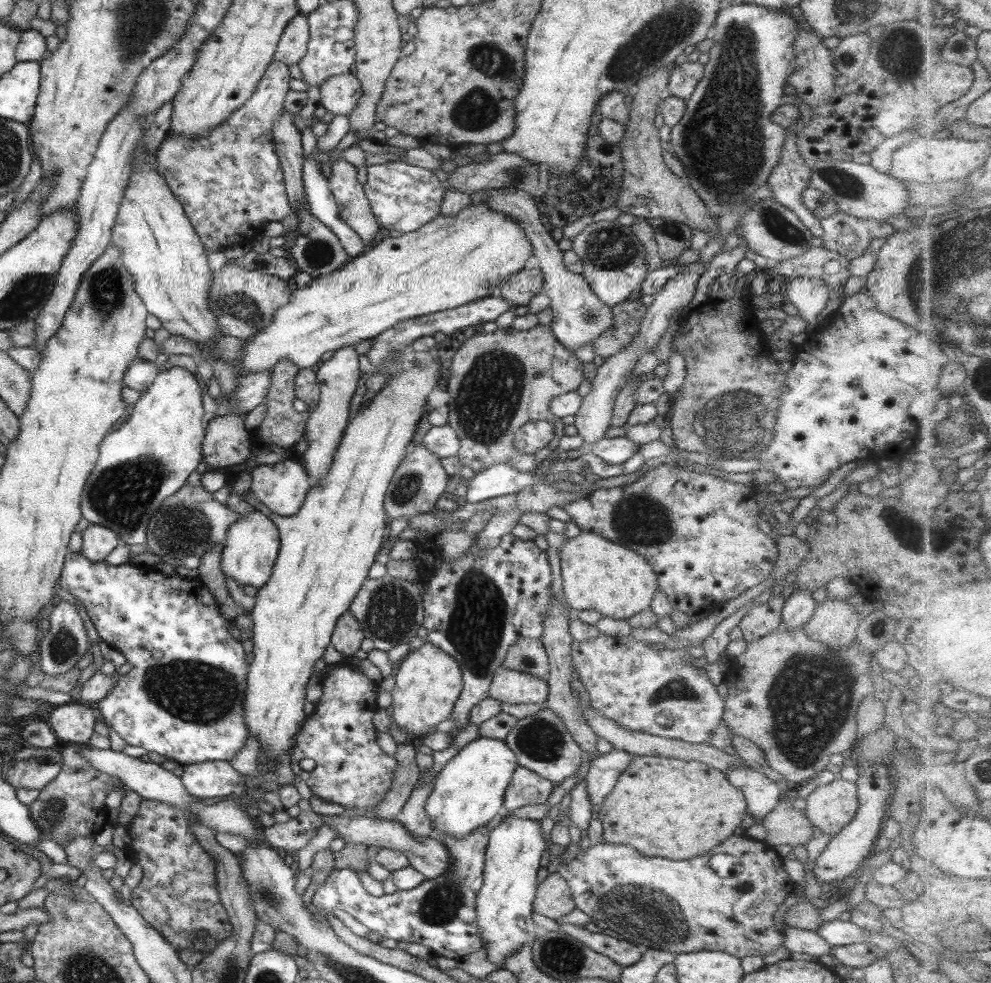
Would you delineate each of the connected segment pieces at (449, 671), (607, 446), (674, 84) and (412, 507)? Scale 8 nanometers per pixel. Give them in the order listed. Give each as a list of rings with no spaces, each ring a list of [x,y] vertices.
[[[426,640],[422,646],[408,653],[398,668],[389,710],[393,726],[413,737],[432,733],[437,724],[451,718],[463,687],[459,662]]]
[[[628,437],[606,438],[587,447],[588,452],[594,453],[605,463],[616,465],[624,464],[639,452],[639,444],[632,442]]]
[[[686,61],[676,65],[669,74],[668,88],[671,96],[687,101],[703,77],[703,65],[698,61]]]
[[[423,444],[412,446],[409,449],[404,460],[398,466],[384,499],[387,516],[392,519],[406,515],[414,516],[418,513],[427,513],[435,508],[436,502],[440,500],[440,496],[449,485],[449,476],[442,467],[440,459],[437,454],[430,452]]]

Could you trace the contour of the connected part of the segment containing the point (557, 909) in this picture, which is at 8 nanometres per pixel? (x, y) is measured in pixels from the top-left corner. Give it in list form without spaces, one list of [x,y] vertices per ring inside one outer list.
[[[552,867],[543,883],[537,886],[533,912],[560,921],[564,915],[570,914],[574,909],[575,902],[567,880],[564,880]]]

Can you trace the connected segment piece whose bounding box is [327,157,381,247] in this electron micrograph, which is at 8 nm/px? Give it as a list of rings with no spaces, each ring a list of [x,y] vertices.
[[[339,157],[332,164],[327,181],[336,200],[339,216],[368,247],[379,234],[381,226],[374,218],[364,186],[356,180],[356,169],[353,164]]]

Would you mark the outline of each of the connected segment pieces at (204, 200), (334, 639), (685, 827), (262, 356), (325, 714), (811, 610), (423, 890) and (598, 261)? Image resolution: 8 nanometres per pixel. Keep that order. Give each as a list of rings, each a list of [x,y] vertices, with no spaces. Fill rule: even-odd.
[[[274,59],[267,67],[264,76],[259,80],[258,86],[255,91],[251,94],[251,97],[246,100],[242,107],[238,107],[236,111],[233,112],[223,123],[218,124],[217,127],[210,129],[207,133],[200,135],[197,139],[187,139],[186,137],[181,137],[180,135],[171,134],[167,139],[162,141],[162,144],[157,148],[155,152],[155,158],[157,158],[157,171],[158,174],[166,181],[170,191],[174,193],[174,199],[178,200],[179,204],[182,204],[184,212],[186,212],[186,217],[190,220],[192,226],[194,226],[194,231],[198,234],[202,245],[206,251],[216,252],[223,251],[225,248],[246,246],[252,242],[256,242],[264,237],[264,225],[268,222],[281,222],[289,216],[294,210],[288,202],[286,190],[285,190],[285,180],[283,177],[282,167],[280,166],[280,161],[275,149],[274,139],[273,139],[273,122],[274,119],[280,114],[288,94],[288,82],[290,82],[290,75],[288,71],[287,64]]]
[[[348,610],[338,618],[336,628],[331,636],[331,643],[343,660],[350,660],[361,647],[364,633],[356,617]]]
[[[634,756],[601,805],[599,819],[603,826],[602,842],[630,844],[645,857],[661,856],[670,860],[688,860],[710,853],[715,846],[734,834],[747,816],[743,792],[730,784],[723,772],[698,761],[660,756]]]
[[[471,203],[468,208],[462,208],[462,211],[454,216],[436,216],[429,224],[418,228],[418,230],[410,233],[402,233],[398,238],[386,238],[380,244],[376,244],[372,250],[366,250],[362,255],[348,260],[347,264],[332,273],[322,275],[318,279],[312,279],[309,285],[303,289],[293,291],[290,302],[281,306],[276,312],[271,325],[262,329],[262,333],[256,333],[250,339],[244,341],[243,356],[235,363],[243,370],[244,374],[254,374],[264,369],[272,369],[273,366],[282,359],[290,359],[292,363],[301,369],[311,369],[315,364],[320,364],[320,357],[324,352],[336,352],[339,348],[358,345],[362,340],[370,340],[384,333],[388,328],[392,328],[394,324],[450,310],[464,306],[470,302],[478,301],[482,298],[490,297],[492,288],[501,287],[514,274],[520,273],[528,266],[527,260],[533,256],[533,246],[530,240],[526,238],[524,230],[516,224],[516,220],[512,220],[508,214],[502,214],[502,211],[492,210],[488,204],[483,203],[476,205]]]
[[[341,662],[334,665],[335,668],[321,677],[324,694],[315,704],[315,711],[307,716],[302,730],[298,731],[294,748],[289,754],[291,769],[310,787],[316,797],[344,807],[346,812],[364,811],[366,817],[374,817],[374,808],[382,803],[391,789],[397,769],[397,760],[382,752],[378,746],[378,732],[372,723],[374,713],[379,710],[376,698],[380,686],[366,674],[356,670],[352,664]],[[303,758],[314,760],[316,766],[313,771],[304,771],[300,768],[300,760]]]
[[[805,588],[797,589],[785,600],[781,612],[782,625],[789,630],[803,627],[814,616],[817,605],[812,598],[812,592],[808,592]]]
[[[486,825],[475,828],[470,834],[465,834],[460,838],[446,833],[436,832],[433,828],[436,838],[438,838],[449,852],[449,867],[447,871],[435,879],[425,879],[411,891],[397,890],[392,894],[385,894],[381,897],[375,897],[366,892],[362,887],[358,873],[349,868],[335,868],[330,876],[321,884],[314,893],[310,903],[317,906],[321,913],[327,913],[335,908],[348,912],[354,916],[358,922],[367,926],[371,932],[377,932],[381,938],[392,938],[396,942],[405,940],[406,942],[416,942],[430,949],[434,958],[454,958],[456,960],[472,954],[482,949],[483,940],[479,935],[479,924],[477,917],[477,898],[479,890],[482,888],[484,880],[485,852],[488,846],[490,831]]]
[[[594,222],[584,228],[572,240],[572,252],[582,260],[585,278],[592,287],[594,294],[605,304],[615,307],[640,295],[642,283],[648,276],[645,246],[633,234],[628,226],[613,222]]]

